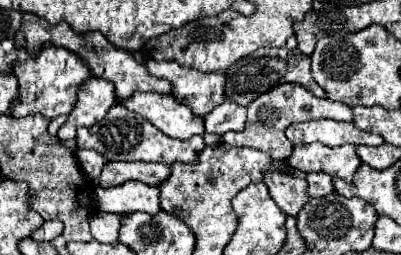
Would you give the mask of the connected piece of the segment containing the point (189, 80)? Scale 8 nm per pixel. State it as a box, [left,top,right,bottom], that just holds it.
[146,60,226,116]

